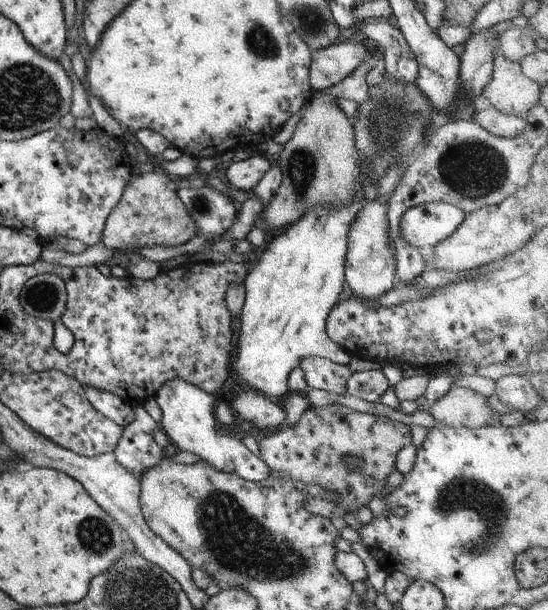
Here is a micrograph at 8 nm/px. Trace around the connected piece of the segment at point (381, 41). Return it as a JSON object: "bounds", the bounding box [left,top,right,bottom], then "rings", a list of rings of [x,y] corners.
{"bounds":[360,18,418,83],"rings":[[[386,18],[366,21],[360,30],[383,52],[384,72],[388,78],[411,83],[418,72],[415,56],[398,27],[389,25]]]}

